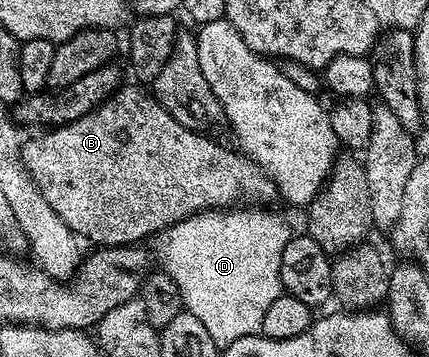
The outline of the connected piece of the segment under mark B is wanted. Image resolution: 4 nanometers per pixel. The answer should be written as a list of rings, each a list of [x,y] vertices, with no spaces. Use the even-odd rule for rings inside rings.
[[[122,86],[91,113],[70,123],[54,126],[46,135],[26,138],[21,161],[39,185],[47,205],[63,217],[65,224],[90,244],[102,247],[128,247],[154,236],[180,219],[190,219],[210,209],[233,209],[238,205],[269,205],[279,192],[273,178],[257,162],[240,150],[232,151],[205,135],[188,129],[148,90]]]

